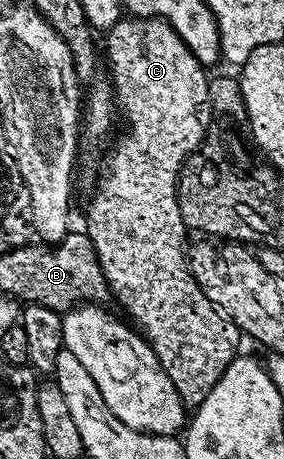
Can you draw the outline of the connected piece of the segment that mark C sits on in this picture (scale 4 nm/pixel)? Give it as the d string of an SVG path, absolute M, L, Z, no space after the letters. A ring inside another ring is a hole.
M120 17L117 25L113 25L110 31L106 32L105 39L107 39L107 63L111 66L109 78L115 93L118 114L121 116L122 122L123 119L127 122L127 132L119 140L116 138L110 144L110 147L112 146L111 152L107 155L107 164L103 167L103 176L99 179L99 188L96 189L95 196L91 199L91 208L87 211L85 233L91 239L91 244L95 246L103 276L107 278L110 294L116 295L131 310L132 317L139 322L140 328L138 327L138 330L146 336L151 348L155 351L155 356L159 358L159 366L163 368L163 371L169 377L169 381L173 381L173 389L177 389L184 405L194 409L199 406L201 401L205 401L205 397L209 397L213 385L217 385L217 381L221 381L221 377L227 372L229 365L236 357L235 342L241 339L239 328L219 308L212 305L209 297L205 297L205 293L199 288L193 277L189 262L189 238L187 239L189 228L183 224L181 209L179 208L179 173L182 171L188 155L192 151L198 151L205 138L205 108L209 103L207 98L209 75L203 72L206 71L204 64L200 63L199 58L191 52L189 45L185 45L182 37L164 19Z

